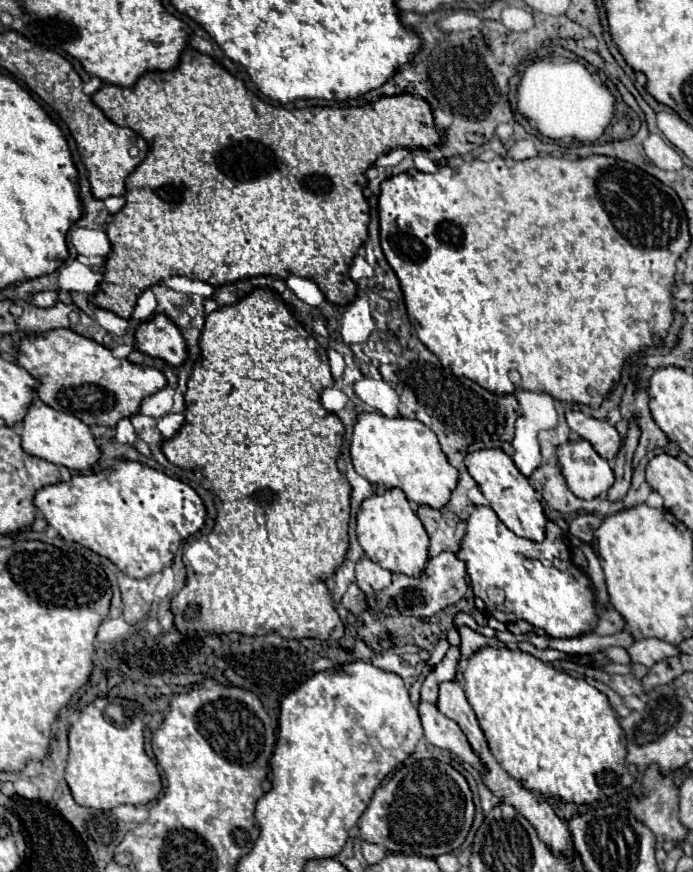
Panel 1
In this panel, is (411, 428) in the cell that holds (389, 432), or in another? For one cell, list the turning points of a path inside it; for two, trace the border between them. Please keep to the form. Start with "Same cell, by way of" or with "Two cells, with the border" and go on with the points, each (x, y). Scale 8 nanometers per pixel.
Same cell, by way of (403, 436)

